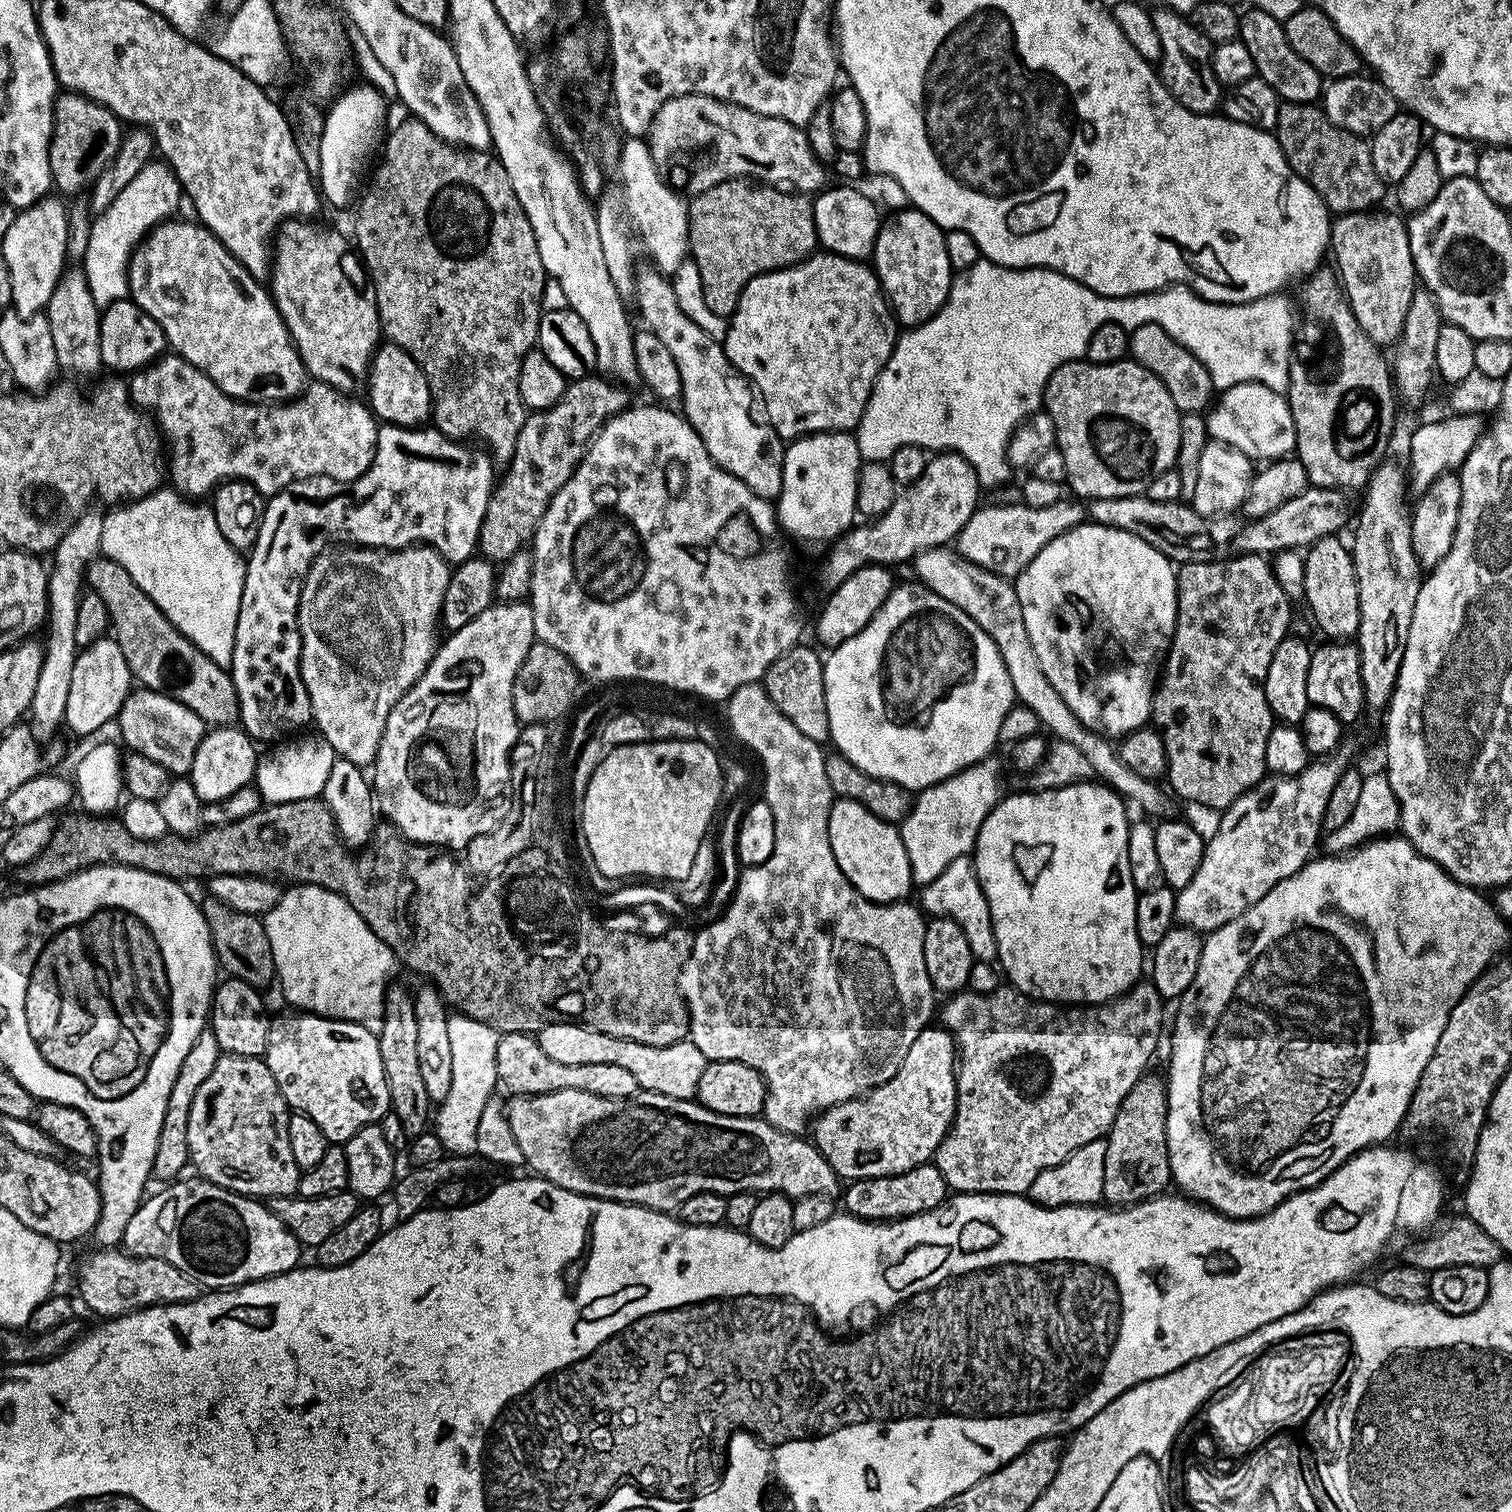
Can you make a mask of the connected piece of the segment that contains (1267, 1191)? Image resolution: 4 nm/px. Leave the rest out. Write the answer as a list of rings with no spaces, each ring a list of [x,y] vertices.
[[[1389,834],[1389,835],[1387,835],[1387,836],[1385,836],[1385,837],[1383,837],[1383,838],[1377,838],[1377,839],[1374,839],[1374,840],[1369,840],[1369,841],[1368,841],[1368,843],[1367,843],[1367,844],[1362,844],[1362,845],[1360,845],[1360,847],[1358,847],[1358,848],[1354,848],[1354,849],[1352,849],[1352,851],[1350,851],[1350,852],[1345,852],[1345,853],[1343,853],[1343,854],[1336,854],[1336,855],[1332,855],[1332,854],[1324,854],[1324,855],[1321,855],[1321,857],[1322,857],[1322,858],[1321,858],[1321,860],[1319,860],[1319,858],[1313,858],[1313,859],[1311,859],[1311,860],[1309,860],[1309,861],[1308,861],[1308,863],[1307,863],[1307,864],[1305,864],[1305,866],[1304,866],[1304,868],[1303,868],[1303,869],[1302,869],[1302,870],[1298,870],[1298,871],[1297,871],[1297,872],[1296,872],[1296,873],[1294,873],[1294,875],[1293,875],[1293,876],[1291,876],[1291,877],[1290,877],[1290,878],[1286,878],[1286,879],[1285,879],[1285,880],[1283,880],[1283,881],[1282,881],[1282,882],[1278,882],[1278,883],[1277,883],[1277,884],[1276,884],[1276,885],[1275,885],[1275,886],[1274,886],[1274,890],[1270,890],[1270,894],[1266,894],[1266,898],[1262,898],[1262,899],[1261,899],[1261,900],[1260,900],[1260,901],[1258,901],[1258,903],[1256,903],[1256,904],[1255,904],[1255,905],[1254,905],[1254,906],[1250,906],[1250,910],[1246,910],[1246,911],[1245,911],[1245,912],[1243,912],[1243,914],[1242,914],[1242,915],[1240,915],[1240,916],[1239,916],[1239,917],[1238,917],[1238,918],[1234,918],[1234,919],[1233,919],[1233,920],[1231,920],[1231,921],[1230,921],[1230,922],[1226,922],[1226,926],[1222,926],[1222,927],[1221,927],[1221,928],[1219,928],[1219,930],[1218,930],[1218,931],[1217,931],[1217,932],[1209,932],[1209,933],[1207,933],[1207,936],[1206,936],[1206,939],[1205,939],[1205,940],[1204,940],[1204,949],[1203,949],[1203,950],[1202,950],[1202,958],[1201,958],[1201,959],[1200,959],[1200,961],[1199,961],[1199,962],[1198,962],[1198,974],[1194,974],[1194,982],[1193,982],[1193,983],[1192,983],[1192,984],[1191,984],[1191,986],[1189,986],[1189,988],[1187,988],[1187,989],[1186,989],[1186,990],[1185,990],[1185,992],[1184,992],[1184,995],[1183,995],[1183,996],[1181,996],[1181,997],[1179,997],[1179,1000],[1178,1000],[1178,1003],[1177,1003],[1177,1004],[1176,1004],[1176,1005],[1175,1005],[1175,1007],[1176,1007],[1176,1006],[1177,1006],[1177,1008],[1176,1008],[1176,1021],[1174,1021],[1174,1022],[1173,1022],[1173,1024],[1172,1024],[1172,1021],[1171,1021],[1171,1024],[1170,1024],[1170,1032],[1171,1032],[1171,1028],[1172,1028],[1172,1053],[1170,1053],[1170,1054],[1169,1054],[1169,1056],[1168,1056],[1168,1072],[1167,1072],[1167,1071],[1166,1071],[1166,1083],[1167,1083],[1167,1085],[1168,1085],[1168,1113],[1167,1113],[1167,1114],[1166,1114],[1166,1142],[1167,1142],[1167,1143],[1168,1143],[1168,1157],[1169,1157],[1169,1158],[1170,1158],[1170,1170],[1171,1170],[1171,1171],[1172,1171],[1172,1184],[1173,1184],[1173,1185],[1175,1185],[1175,1187],[1177,1187],[1177,1186],[1178,1186],[1178,1187],[1180,1187],[1180,1188],[1177,1188],[1177,1189],[1179,1189],[1179,1191],[1180,1191],[1180,1192],[1181,1192],[1181,1193],[1183,1193],[1183,1195],[1185,1195],[1185,1196],[1187,1196],[1187,1197],[1189,1197],[1189,1198],[1191,1198],[1191,1199],[1192,1199],[1192,1200],[1193,1200],[1193,1201],[1196,1201],[1196,1202],[1199,1202],[1199,1203],[1201,1203],[1201,1204],[1203,1204],[1203,1205],[1205,1205],[1205,1206],[1207,1206],[1207,1207],[1210,1207],[1210,1208],[1214,1208],[1214,1209],[1216,1209],[1216,1211],[1218,1211],[1218,1212],[1221,1212],[1221,1214],[1223,1214],[1223,1216],[1229,1216],[1229,1217],[1230,1217],[1230,1218],[1234,1218],[1234,1219],[1235,1219],[1235,1220],[1249,1220],[1249,1219],[1250,1219],[1250,1218],[1254,1218],[1254,1217],[1255,1217],[1255,1216],[1264,1216],[1264,1215],[1265,1215],[1265,1214],[1267,1214],[1267,1212],[1269,1212],[1269,1211],[1270,1211],[1270,1210],[1274,1210],[1274,1209],[1275,1209],[1275,1208],[1277,1208],[1277,1206],[1278,1206],[1278,1205],[1280,1205],[1280,1204],[1281,1204],[1281,1203],[1282,1203],[1282,1202],[1283,1202],[1283,1201],[1284,1201],[1284,1200],[1289,1200],[1289,1198],[1291,1198],[1291,1197],[1292,1197],[1292,1196],[1293,1196],[1293,1195],[1294,1195],[1294,1194],[1298,1194],[1298,1193],[1299,1193],[1299,1192],[1305,1192],[1305,1191],[1306,1191],[1306,1190],[1307,1190],[1307,1188],[1317,1188],[1317,1187],[1318,1187],[1318,1186],[1319,1186],[1319,1184],[1321,1184],[1321,1183],[1322,1183],[1322,1181],[1323,1181],[1323,1180],[1325,1180],[1325,1178],[1327,1178],[1327,1177],[1328,1177],[1328,1176],[1329,1176],[1329,1175],[1330,1175],[1330,1174],[1334,1174],[1334,1170],[1338,1170],[1338,1166],[1342,1166],[1342,1165],[1343,1165],[1343,1164],[1345,1164],[1345,1162],[1346,1162],[1346,1161],[1348,1161],[1348,1159],[1349,1159],[1349,1158],[1351,1158],[1351,1156],[1354,1156],[1354,1155],[1356,1155],[1356,1153],[1358,1153],[1358,1152],[1360,1152],[1360,1151],[1362,1151],[1362,1149],[1363,1149],[1363,1148],[1370,1148],[1370,1147],[1373,1147],[1373,1146],[1380,1146],[1380,1145],[1383,1145],[1383,1144],[1384,1144],[1384,1143],[1385,1143],[1385,1142],[1388,1142],[1388,1141],[1391,1141],[1391,1140],[1388,1140],[1388,1139],[1390,1139],[1390,1138],[1391,1138],[1391,1136],[1392,1136],[1392,1135],[1394,1135],[1394,1134],[1395,1134],[1395,1132],[1396,1132],[1396,1128],[1397,1128],[1397,1132],[1398,1132],[1398,1129],[1399,1129],[1399,1128],[1400,1128],[1400,1127],[1401,1127],[1401,1125],[1403,1125],[1403,1122],[1404,1122],[1404,1116],[1405,1116],[1405,1115],[1406,1115],[1406,1113],[1408,1113],[1408,1107],[1409,1107],[1409,1106],[1410,1106],[1410,1102],[1411,1102],[1411,1101],[1412,1101],[1412,1095],[1413,1095],[1413,1094],[1414,1094],[1414,1090],[1415,1090],[1415,1089],[1416,1089],[1416,1084],[1417,1084],[1417,1082],[1418,1082],[1418,1081],[1419,1081],[1419,1080],[1420,1080],[1420,1075],[1421,1075],[1421,1074],[1422,1074],[1422,1070],[1426,1070],[1426,1062],[1430,1062],[1430,1058],[1431,1058],[1431,1057],[1432,1057],[1432,1055],[1433,1055],[1433,1054],[1434,1054],[1434,1046],[1438,1046],[1438,1038],[1442,1038],[1442,1030],[1446,1030],[1446,1018],[1450,1018],[1450,1010],[1454,1010],[1454,1006],[1455,1006],[1455,1005],[1456,1005],[1456,1003],[1458,1003],[1458,1002],[1459,1002],[1459,1001],[1460,1001],[1460,999],[1461,999],[1461,998],[1462,998],[1462,994],[1466,994],[1466,990],[1467,990],[1467,989],[1468,989],[1468,987],[1469,987],[1469,986],[1470,986],[1470,985],[1472,985],[1472,984],[1473,984],[1473,983],[1474,983],[1474,981],[1475,981],[1475,980],[1477,980],[1477,979],[1478,979],[1478,977],[1479,977],[1479,976],[1481,976],[1481,974],[1482,974],[1482,973],[1483,973],[1483,972],[1485,972],[1485,970],[1486,970],[1486,969],[1488,969],[1488,965],[1489,965],[1489,964],[1491,964],[1491,963],[1493,963],[1493,961],[1495,961],[1495,960],[1496,960],[1496,959],[1497,959],[1497,957],[1499,957],[1499,956],[1500,956],[1500,955],[1501,955],[1501,953],[1503,953],[1503,952],[1500,952],[1500,951],[1502,951],[1502,950],[1503,950],[1503,948],[1504,948],[1504,947],[1506,947],[1506,946],[1507,946],[1507,944],[1508,944],[1508,928],[1510,928],[1510,924],[1509,924],[1509,921],[1507,921],[1507,920],[1505,920],[1505,919],[1504,919],[1504,917],[1503,917],[1503,916],[1501,916],[1501,915],[1500,915],[1500,913],[1499,913],[1499,912],[1497,912],[1497,910],[1496,910],[1496,905],[1495,905],[1495,903],[1493,903],[1493,901],[1492,901],[1492,900],[1491,900],[1491,899],[1489,899],[1489,897],[1488,897],[1488,900],[1487,900],[1487,898],[1486,898],[1486,897],[1484,897],[1484,896],[1487,896],[1487,895],[1484,895],[1484,894],[1481,894],[1481,893],[1480,893],[1480,892],[1479,892],[1479,891],[1477,891],[1477,889],[1475,889],[1475,888],[1468,888],[1468,887],[1467,887],[1467,886],[1466,886],[1466,885],[1464,885],[1464,884],[1459,884],[1459,882],[1458,882],[1458,881],[1457,881],[1457,880],[1456,880],[1456,879],[1455,879],[1455,878],[1454,878],[1454,877],[1453,877],[1453,876],[1451,876],[1451,875],[1450,875],[1450,874],[1446,874],[1446,873],[1445,873],[1445,872],[1444,872],[1444,871],[1442,871],[1442,869],[1440,869],[1440,868],[1439,868],[1439,867],[1438,867],[1438,865],[1436,865],[1436,863],[1434,863],[1434,861],[1432,861],[1432,860],[1431,860],[1431,859],[1430,859],[1430,858],[1426,858],[1426,857],[1425,857],[1425,856],[1423,856],[1423,855],[1422,855],[1422,854],[1421,854],[1421,852],[1420,852],[1420,851],[1419,851],[1419,850],[1418,850],[1418,849],[1417,849],[1417,848],[1415,848],[1415,847],[1414,847],[1414,846],[1413,846],[1413,844],[1411,844],[1411,843],[1410,843],[1410,841],[1409,841],[1409,840],[1405,840],[1405,839],[1404,839],[1404,837],[1403,837],[1403,835],[1400,835],[1400,834]]]

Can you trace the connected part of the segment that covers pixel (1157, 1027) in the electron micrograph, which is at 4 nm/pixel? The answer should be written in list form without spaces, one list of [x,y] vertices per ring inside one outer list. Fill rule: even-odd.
[[[1137,982],[1128,991],[1109,1000],[1107,1004],[1091,1006],[1061,1007],[1047,1000],[1033,1000],[1025,992],[1019,992],[1011,986],[1001,986],[990,994],[978,994],[967,990],[947,997],[944,1004],[943,1027],[952,1033],[953,1040],[958,1045],[958,1063],[956,1065],[956,1113],[952,1119],[952,1127],[942,1138],[934,1157],[936,1169],[946,1178],[949,1189],[953,1193],[995,1192],[1001,1196],[1018,1196],[1027,1193],[1029,1186],[1038,1178],[1042,1170],[1050,1166],[1058,1166],[1074,1150],[1086,1146],[1086,1142],[1094,1142],[1107,1137],[1112,1128],[1114,1118],[1122,1106],[1122,1098],[1134,1090],[1134,1082],[1149,1071],[1148,1063],[1160,1044],[1160,1031],[1165,1031],[1164,1007],[1166,1001],[1158,994],[1158,990],[1150,982]]]

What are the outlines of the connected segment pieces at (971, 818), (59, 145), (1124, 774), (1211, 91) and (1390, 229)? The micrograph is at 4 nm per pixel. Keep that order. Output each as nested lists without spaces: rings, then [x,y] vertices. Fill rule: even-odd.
[[[985,758],[931,784],[911,801],[908,815],[899,825],[900,837],[910,858],[913,885],[929,884],[954,858],[968,856],[975,849],[976,835],[990,810],[1002,799],[1000,764]]]
[[[71,90],[57,95],[50,138],[50,174],[57,193],[71,198],[91,189],[108,163],[118,154],[122,139],[122,121],[104,104],[80,96]],[[60,191],[60,192],[59,192]]]
[[[948,546],[933,548],[931,552],[923,553],[922,560],[925,560],[922,577],[924,587],[930,588],[934,594],[946,598],[946,602],[970,614],[970,618],[974,618],[974,622],[978,622],[978,626],[982,626],[982,630],[986,630],[986,634],[998,646],[1002,662],[1006,662],[1006,674],[1010,674],[1017,701],[1034,710],[1041,725],[1045,729],[1049,728],[1055,739],[1070,742],[1070,746],[1078,746],[1078,750],[1086,754],[1086,762],[1090,762],[1093,773],[1103,783],[1115,789],[1123,799],[1130,804],[1136,804],[1145,811],[1145,815],[1163,817],[1167,813],[1165,810],[1168,798],[1155,785],[1157,783],[1130,770],[1128,764],[1117,754],[1109,737],[1088,729],[1070,710],[1070,706],[1062,702],[1058,690],[1050,686],[1046,674],[1042,674],[1042,666],[1038,666],[1038,654],[1034,654],[1034,646],[1030,646],[1030,638],[1026,634],[1026,622],[1022,618],[1022,606],[1018,602],[1013,581],[970,562]]]
[[[1157,7],[1152,12],[1154,30],[1158,30],[1158,38],[1162,41],[1162,54],[1158,61],[1160,80],[1174,94],[1174,98],[1186,110],[1197,112],[1203,116],[1215,113],[1221,107],[1222,89],[1218,78],[1214,78],[1212,69],[1213,43],[1193,26],[1191,19],[1171,8]]]
[[[1369,210],[1367,212],[1347,212],[1343,217],[1335,217],[1332,220],[1332,228],[1331,228],[1331,238],[1329,240],[1329,247],[1332,255],[1334,254],[1334,258],[1336,260],[1336,270],[1341,281],[1341,287],[1345,294],[1345,299],[1348,301],[1348,304],[1351,306],[1351,312],[1354,314],[1355,318],[1358,319],[1358,324],[1362,326],[1362,330],[1364,330],[1367,336],[1374,341],[1374,343],[1379,344],[1381,346],[1390,346],[1393,345],[1396,340],[1399,339],[1402,330],[1402,324],[1405,322],[1407,307],[1410,306],[1410,299],[1413,298],[1413,294],[1416,289],[1416,267],[1413,265],[1413,255],[1410,254],[1410,244],[1409,244],[1409,234],[1407,223],[1403,220],[1401,215],[1394,215],[1388,212],[1376,212],[1380,210]]]

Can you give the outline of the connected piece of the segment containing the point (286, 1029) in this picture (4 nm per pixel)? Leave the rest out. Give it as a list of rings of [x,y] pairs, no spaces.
[[[292,1014],[296,1016],[280,1016],[272,1020],[270,1034],[268,1035],[268,1045],[262,1057],[268,1063],[270,1074],[274,1074],[274,1082],[278,1082],[278,1090],[284,1095],[284,1101],[287,1102],[289,1109],[306,1114],[314,1118],[314,1123],[320,1127],[322,1134],[333,1144],[344,1145],[351,1136],[362,1126],[375,1124],[388,1113],[392,1107],[390,1102],[390,1090],[386,1086],[386,1070],[382,1070],[382,1050],[380,1049],[380,1037],[373,1029],[367,1028],[365,1024],[357,1024],[355,1020],[338,1020],[319,1014]]]

